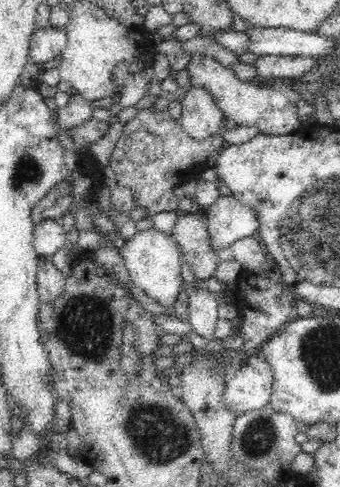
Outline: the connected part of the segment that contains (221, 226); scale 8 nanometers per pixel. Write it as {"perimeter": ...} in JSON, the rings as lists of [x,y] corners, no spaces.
{"perimeter":[[[221,195],[205,210],[206,231],[211,238],[211,247],[224,261],[229,249],[240,239],[259,231],[259,219],[252,206],[242,204],[234,196]]]}

